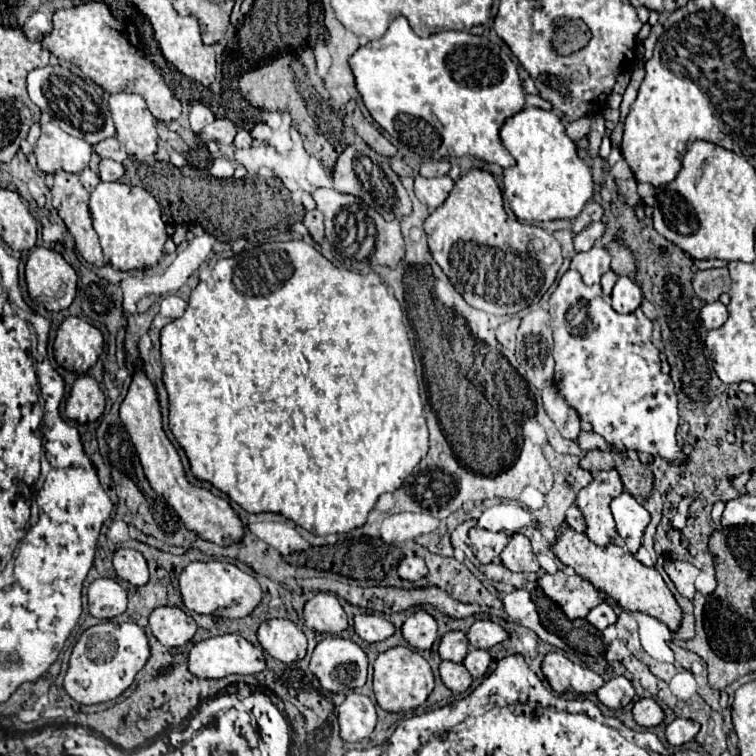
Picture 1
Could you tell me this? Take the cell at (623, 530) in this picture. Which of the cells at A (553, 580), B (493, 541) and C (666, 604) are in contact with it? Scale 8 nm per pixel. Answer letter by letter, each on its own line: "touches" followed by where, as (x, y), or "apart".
A: apart
B: apart
C: touches (629, 550)

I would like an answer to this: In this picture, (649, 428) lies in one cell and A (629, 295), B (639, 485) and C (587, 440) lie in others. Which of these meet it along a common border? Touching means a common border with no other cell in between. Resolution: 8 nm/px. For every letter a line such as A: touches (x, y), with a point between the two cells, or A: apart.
A: touches (617, 311)
B: touches (635, 453)
C: touches (603, 438)

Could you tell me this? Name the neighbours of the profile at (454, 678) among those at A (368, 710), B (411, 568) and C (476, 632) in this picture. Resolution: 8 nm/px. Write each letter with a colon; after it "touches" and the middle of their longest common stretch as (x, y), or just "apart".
A: apart
B: apart
C: apart

